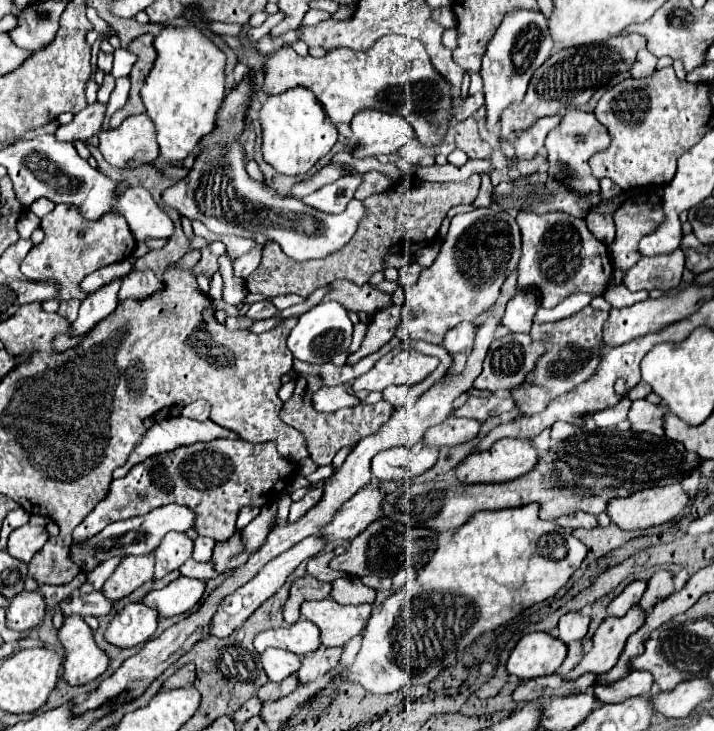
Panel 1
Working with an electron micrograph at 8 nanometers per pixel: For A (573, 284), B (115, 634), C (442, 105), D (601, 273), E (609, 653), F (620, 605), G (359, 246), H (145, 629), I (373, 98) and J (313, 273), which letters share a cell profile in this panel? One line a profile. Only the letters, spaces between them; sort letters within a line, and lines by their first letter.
A D
B H
C I
E
F
G J

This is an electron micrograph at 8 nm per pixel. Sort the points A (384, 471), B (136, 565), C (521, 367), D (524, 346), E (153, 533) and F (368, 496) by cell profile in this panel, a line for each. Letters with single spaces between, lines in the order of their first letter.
A
B
C D
E
F

